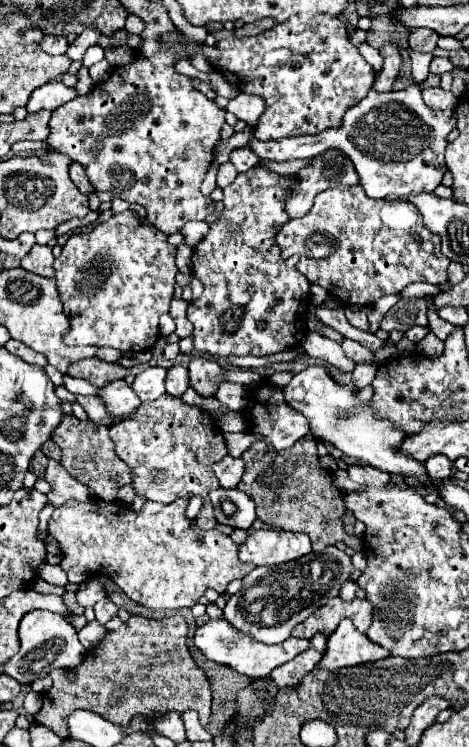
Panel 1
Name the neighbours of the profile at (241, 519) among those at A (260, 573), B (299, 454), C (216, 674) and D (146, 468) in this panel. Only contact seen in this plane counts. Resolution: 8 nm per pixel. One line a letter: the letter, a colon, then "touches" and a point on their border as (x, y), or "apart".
A: apart
B: touches (251, 500)
C: apart
D: touches (212, 504)

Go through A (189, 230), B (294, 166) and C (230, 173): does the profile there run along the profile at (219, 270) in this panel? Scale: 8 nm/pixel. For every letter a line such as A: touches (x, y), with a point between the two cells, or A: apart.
A: touches (203, 237)
B: touches (277, 172)
C: touches (232, 182)

